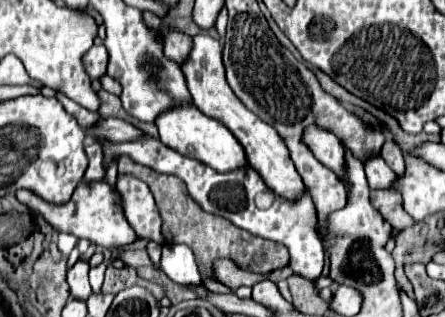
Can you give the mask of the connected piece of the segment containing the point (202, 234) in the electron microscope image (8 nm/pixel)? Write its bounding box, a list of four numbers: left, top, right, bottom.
[118,155,290,277]

